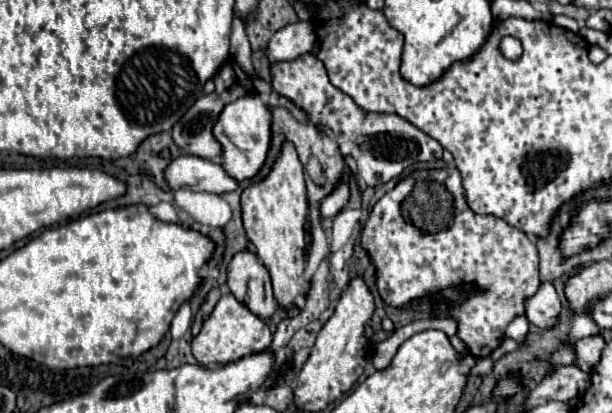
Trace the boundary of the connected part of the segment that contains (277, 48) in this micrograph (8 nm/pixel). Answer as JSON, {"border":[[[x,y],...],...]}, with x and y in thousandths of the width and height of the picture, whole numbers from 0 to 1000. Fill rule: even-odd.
{"border":[[[485,53],[472,58],[446,82],[436,111],[440,150],[459,145],[482,145],[492,131],[508,126],[515,102],[515,73],[508,53]]]}

